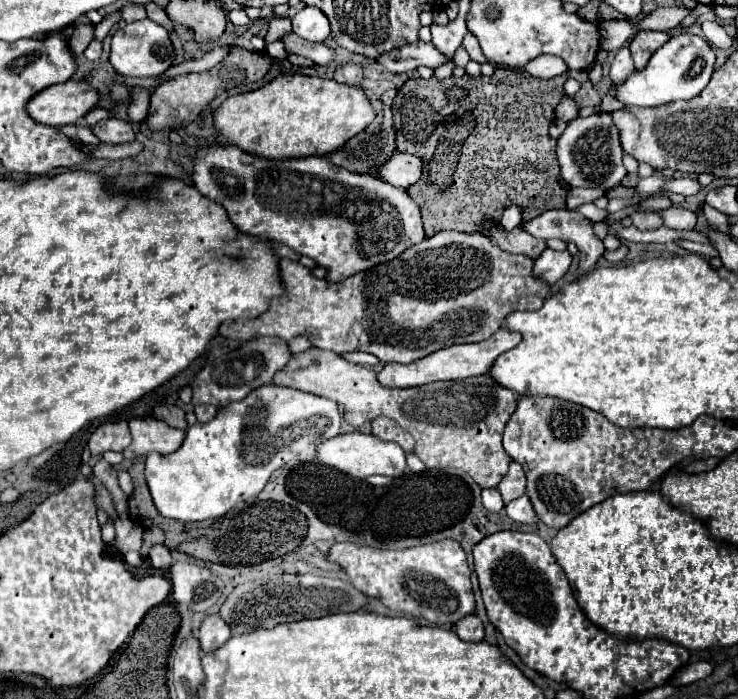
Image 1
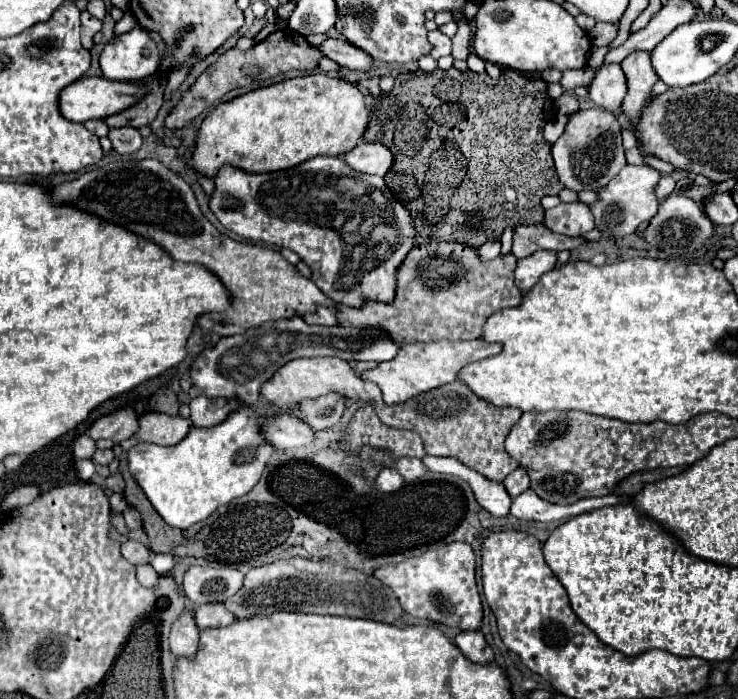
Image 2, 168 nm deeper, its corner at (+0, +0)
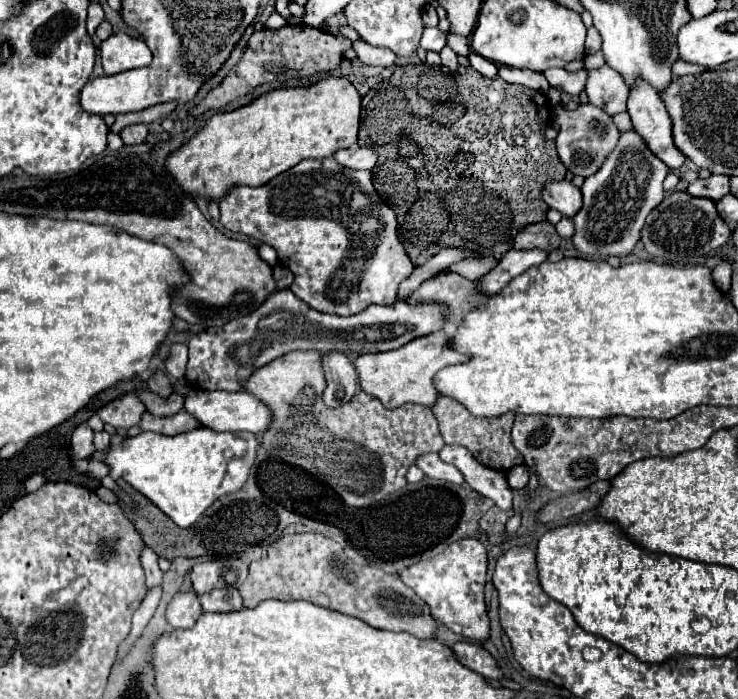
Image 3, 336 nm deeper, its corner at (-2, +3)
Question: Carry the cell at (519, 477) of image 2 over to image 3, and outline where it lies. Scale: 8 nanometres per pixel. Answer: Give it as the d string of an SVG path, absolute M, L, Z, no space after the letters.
M517 465L507 473L507 483L511 485L511 489L523 489L529 481L529 471L525 465Z

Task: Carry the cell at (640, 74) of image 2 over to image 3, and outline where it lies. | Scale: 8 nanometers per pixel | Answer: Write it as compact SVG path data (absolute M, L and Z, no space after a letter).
M635 79L635 87L629 93L629 103L627 103L627 113L631 117L633 129L635 133L647 141L647 147L651 149L651 153L655 157L659 157L671 171L679 169L685 161L683 153L675 147L673 143L673 135L671 135L671 119L665 111L665 103L661 101L661 95L655 91L655 87L651 87L649 83L643 83L643 79Z

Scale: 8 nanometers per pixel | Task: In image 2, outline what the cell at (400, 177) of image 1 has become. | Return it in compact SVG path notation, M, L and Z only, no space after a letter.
M359 142L343 158L353 170L357 170L361 174L385 176L387 170L393 166L391 150L377 142Z

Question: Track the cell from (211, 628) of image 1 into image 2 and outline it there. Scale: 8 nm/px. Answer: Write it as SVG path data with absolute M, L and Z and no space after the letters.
M199 604L195 608L195 620L197 626L203 630L209 626L229 626L235 616L223 604Z

